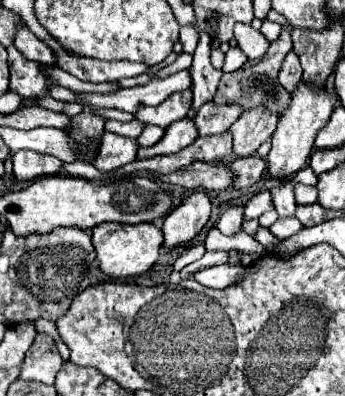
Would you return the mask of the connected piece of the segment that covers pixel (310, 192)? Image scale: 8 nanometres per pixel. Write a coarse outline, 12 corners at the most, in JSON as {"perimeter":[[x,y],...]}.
{"perimeter":[[294,187],[298,205],[316,203],[316,187]]}

